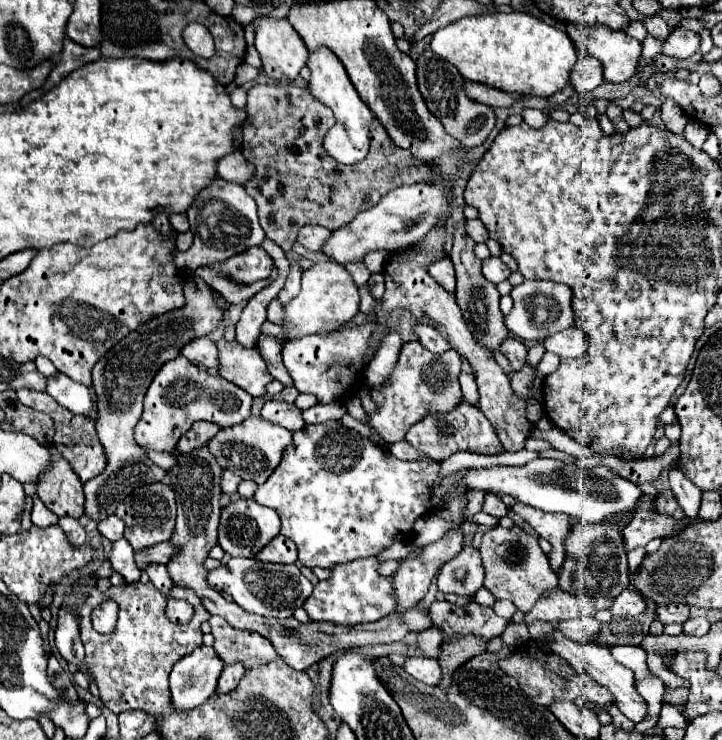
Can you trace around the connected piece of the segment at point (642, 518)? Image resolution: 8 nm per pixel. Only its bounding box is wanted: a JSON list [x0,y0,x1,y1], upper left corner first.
[621,496,699,552]

